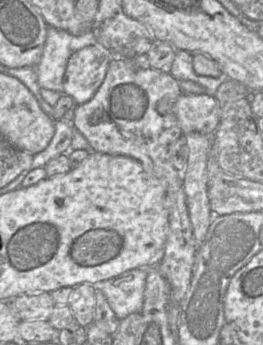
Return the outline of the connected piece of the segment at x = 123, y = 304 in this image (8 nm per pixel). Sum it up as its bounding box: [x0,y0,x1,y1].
[94,268,147,321]

